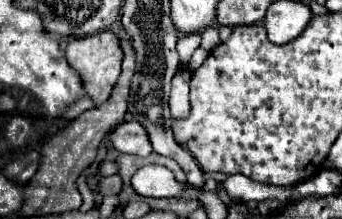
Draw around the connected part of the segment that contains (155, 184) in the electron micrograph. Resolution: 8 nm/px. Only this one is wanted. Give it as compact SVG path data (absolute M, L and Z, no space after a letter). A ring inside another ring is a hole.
M163 165L141 167L133 175L131 185L143 197L177 197L183 193L199 197L199 193L191 185L181 185L179 181L175 181L173 173Z

